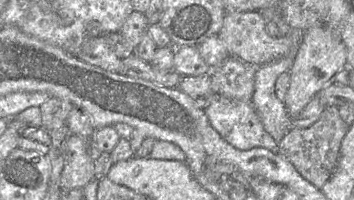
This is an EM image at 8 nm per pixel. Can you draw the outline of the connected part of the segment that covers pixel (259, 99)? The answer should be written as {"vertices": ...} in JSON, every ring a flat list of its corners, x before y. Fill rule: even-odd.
{"vertices":[[297,36,291,55,261,65,256,71,251,102,264,129,278,144,290,130,290,118,284,102,276,96,275,83,280,74,289,71,300,43,301,38]]}

